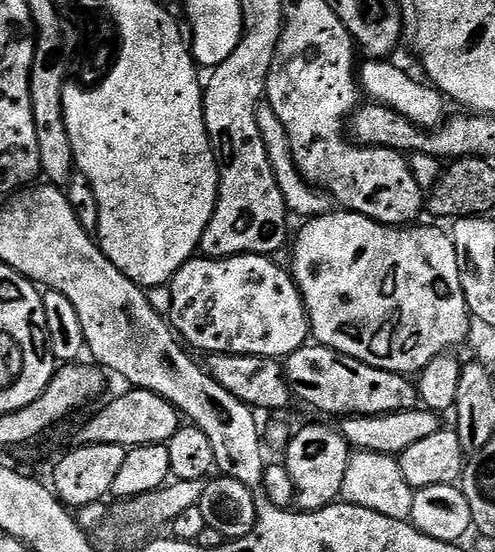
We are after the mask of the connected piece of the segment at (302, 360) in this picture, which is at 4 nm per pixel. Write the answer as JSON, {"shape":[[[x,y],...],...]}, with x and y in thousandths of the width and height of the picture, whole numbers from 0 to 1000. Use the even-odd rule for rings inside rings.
{"shape":[[[616,621],[578,649],[572,665],[600,728],[616,726],[646,748],[681,748],[687,759],[802,748],[844,734],[838,696],[818,678],[747,665],[657,625]]]}

